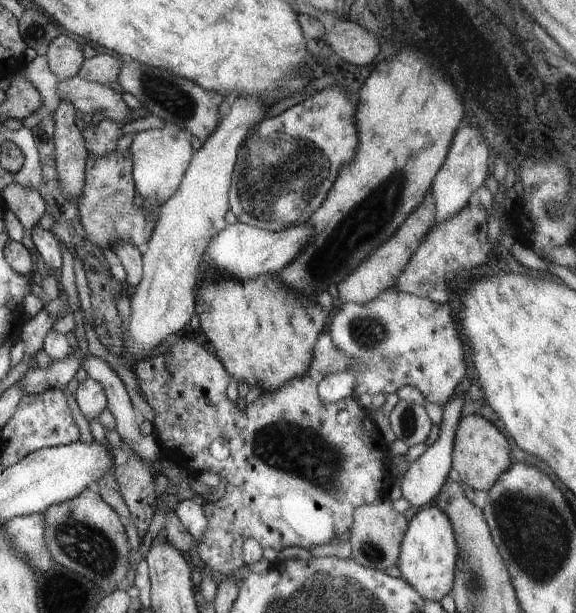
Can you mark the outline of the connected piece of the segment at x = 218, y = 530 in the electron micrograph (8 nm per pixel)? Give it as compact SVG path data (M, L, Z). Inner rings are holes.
M326 333L326 335L322 335L317 341L313 349L312 363L304 376L296 376L294 379L290 379L282 384L281 388L260 394L258 399L253 401L252 405L248 405L246 410L240 410L236 402L226 397L229 370L225 368L225 365L218 357L210 354L204 349L204 346L199 345L194 340L190 341L189 337L180 336L177 343L172 346L169 351L166 351L166 353L150 357L143 363L138 362L135 365L134 371L142 396L150 404L150 407L154 409L154 433L159 437L159 444L165 456L191 474L197 474L201 471L211 471L219 475L219 477L222 477L222 479L227 479L223 493L210 498L202 507L207 520L207 530L195 545L200 559L202 559L206 565L213 570L220 571L220 573L232 577L238 569L245 565L243 562L243 545L246 539L250 538L254 538L263 549L272 548L277 552L280 552L288 546L298 546L308 550L313 545L330 544L338 535L351 528L352 513L354 513L358 507L376 501L378 497L380 497L382 489L384 489L384 494L386 494L386 491L392 487L392 481L396 479L392 477L392 473L390 473L390 465L392 465L392 463L390 463L391 459L388 459L388 443L384 441L384 437L382 437L383 433L380 433L380 431L378 431L378 439L376 439L376 423L372 421L372 415L370 415L368 411L360 409L360 405L358 405L354 399L350 398L342 398L337 402L326 404L321 400L318 391L321 381L324 380L326 376L344 373L344 371L355 372L356 369L362 369L362 364L354 358L347 356L333 342L330 333Z

